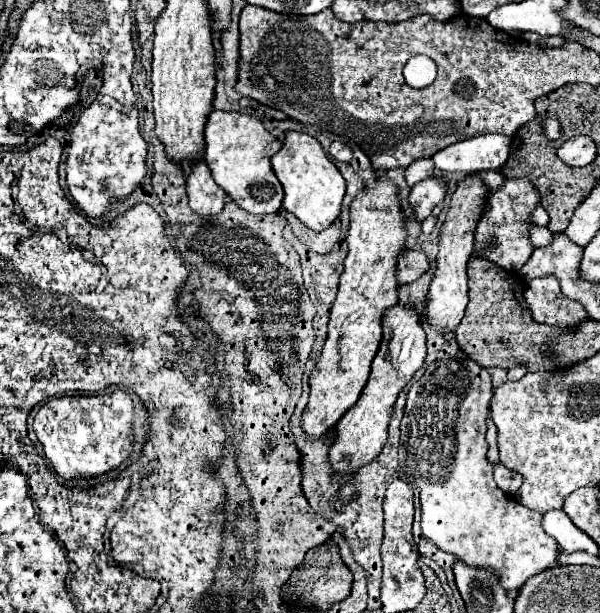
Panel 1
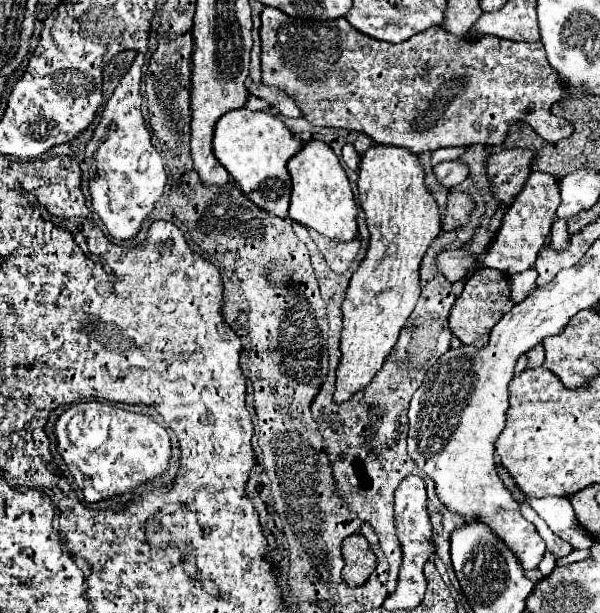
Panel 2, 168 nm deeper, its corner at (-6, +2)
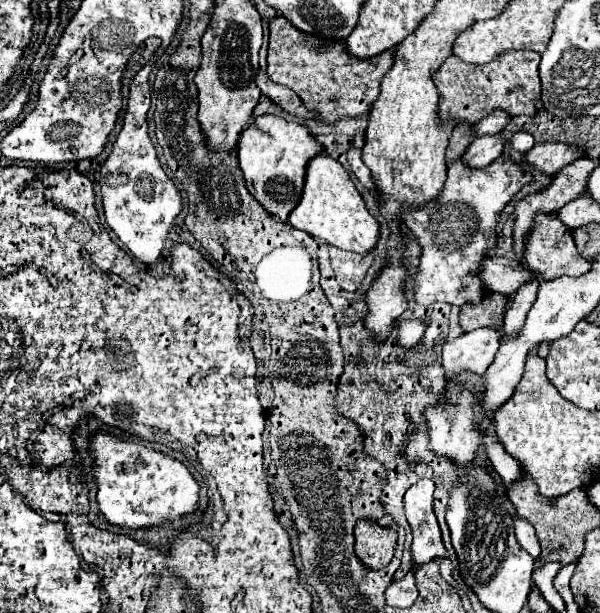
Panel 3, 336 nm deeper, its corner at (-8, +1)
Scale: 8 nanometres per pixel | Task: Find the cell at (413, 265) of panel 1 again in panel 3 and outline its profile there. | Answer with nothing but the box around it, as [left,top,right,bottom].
[479,256,537,296]

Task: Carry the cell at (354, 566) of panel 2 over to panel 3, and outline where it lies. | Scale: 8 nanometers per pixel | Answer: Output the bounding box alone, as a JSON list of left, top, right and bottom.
[355,518,397,568]

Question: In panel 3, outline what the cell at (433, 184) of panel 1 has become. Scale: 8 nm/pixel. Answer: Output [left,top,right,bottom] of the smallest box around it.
[463,134,507,168]

